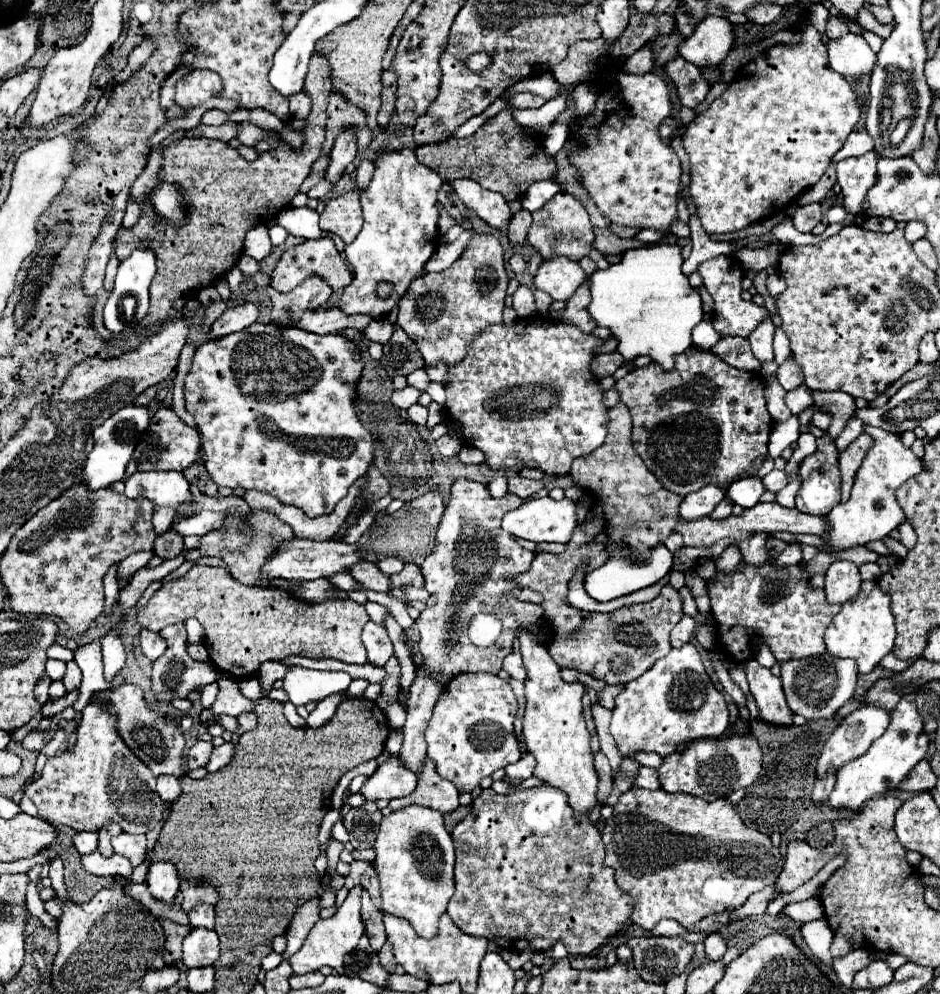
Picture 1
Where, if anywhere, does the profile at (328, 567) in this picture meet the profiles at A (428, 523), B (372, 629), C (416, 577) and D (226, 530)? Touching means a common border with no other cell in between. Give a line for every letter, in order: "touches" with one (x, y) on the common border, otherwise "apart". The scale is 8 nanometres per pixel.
A: touches (360, 551)
B: apart
C: apart
D: touches (272, 556)

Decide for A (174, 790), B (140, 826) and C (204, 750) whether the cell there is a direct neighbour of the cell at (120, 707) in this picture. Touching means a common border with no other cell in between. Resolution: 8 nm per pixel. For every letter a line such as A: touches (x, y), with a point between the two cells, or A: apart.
A: touches (169, 774)
B: touches (122, 736)
C: touches (185, 764)

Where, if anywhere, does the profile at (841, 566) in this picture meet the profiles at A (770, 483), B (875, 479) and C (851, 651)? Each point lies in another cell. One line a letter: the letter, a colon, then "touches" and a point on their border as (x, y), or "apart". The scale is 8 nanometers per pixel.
A: apart
B: touches (828, 566)
C: touches (856, 596)

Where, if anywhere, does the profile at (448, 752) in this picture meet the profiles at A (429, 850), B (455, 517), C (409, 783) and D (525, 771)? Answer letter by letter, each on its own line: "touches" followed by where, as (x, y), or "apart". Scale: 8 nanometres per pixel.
A: apart
B: touches (430, 720)
C: apart
D: touches (513, 763)

